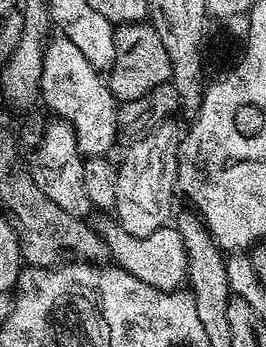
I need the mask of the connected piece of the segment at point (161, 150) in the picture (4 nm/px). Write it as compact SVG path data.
M171 119L162 122L163 127L157 131L152 131L143 138L135 139L127 149L127 155L122 162L118 162L117 168L117 199L115 200L114 212L123 209L123 217L117 221L122 228L127 225L124 231L131 229L129 235L136 237L150 237L153 235L151 229L157 231L155 225L167 217L167 201L177 201L177 178L179 176L179 155L181 152L181 132Z

